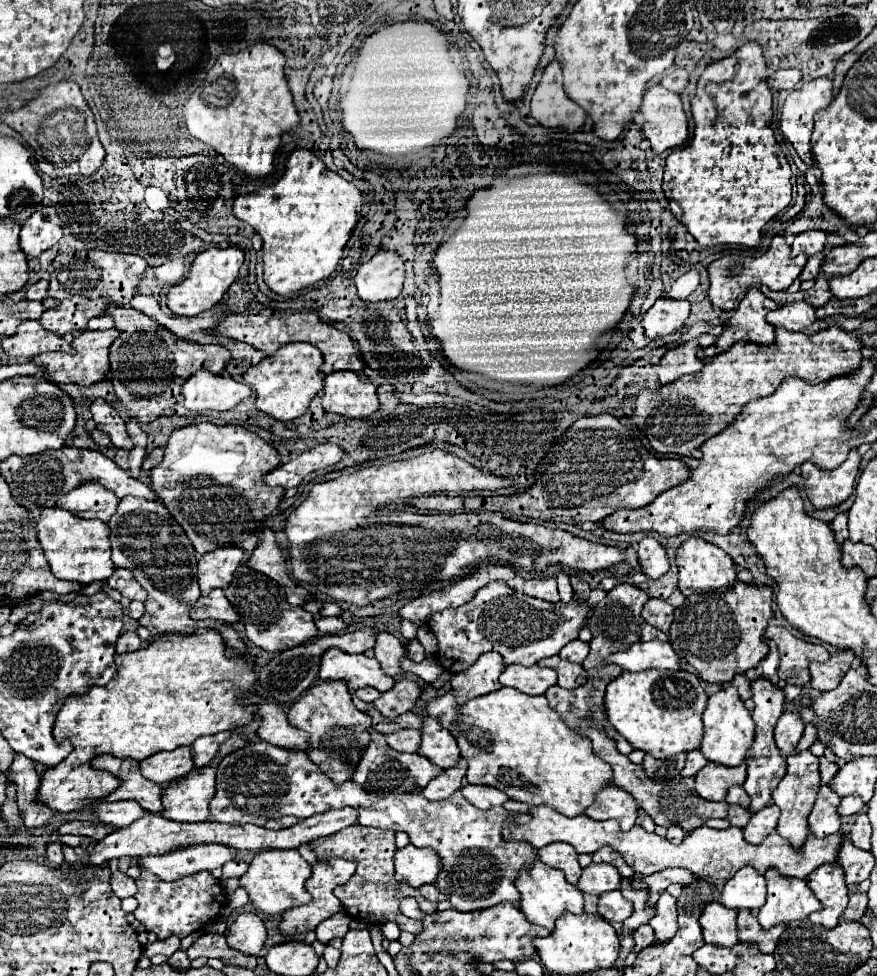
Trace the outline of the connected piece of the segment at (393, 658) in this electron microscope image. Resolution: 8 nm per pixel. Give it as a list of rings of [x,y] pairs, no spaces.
[[[381,632],[377,636],[377,646],[375,646],[375,658],[381,664],[381,670],[391,676],[391,678],[399,678],[403,668],[401,668],[401,660],[405,654],[405,646],[399,642],[399,638],[395,638],[389,632]]]

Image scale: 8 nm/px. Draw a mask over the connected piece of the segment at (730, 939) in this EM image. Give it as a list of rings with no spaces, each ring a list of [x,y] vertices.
[[[709,902],[709,906],[705,906],[701,914],[705,942],[721,948],[733,948],[735,944],[739,944],[735,920],[737,920],[735,910],[729,910],[719,902]]]

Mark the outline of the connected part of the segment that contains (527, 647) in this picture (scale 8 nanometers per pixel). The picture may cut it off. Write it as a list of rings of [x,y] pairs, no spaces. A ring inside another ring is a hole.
[[[489,582],[477,590],[467,604],[435,612],[427,620],[427,626],[439,642],[435,658],[447,672],[465,670],[465,666],[471,666],[483,652],[489,650],[499,652],[505,658],[505,664],[533,666],[543,658],[559,654],[567,642],[577,638],[587,620],[587,612],[589,606],[579,598],[573,598],[571,604],[551,604],[515,592],[503,582]]]

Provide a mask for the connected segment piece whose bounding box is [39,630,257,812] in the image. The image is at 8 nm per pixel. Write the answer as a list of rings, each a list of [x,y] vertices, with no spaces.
[[[207,630],[203,634],[167,634],[153,640],[147,648],[117,654],[115,656],[117,672],[111,682],[103,688],[93,686],[87,696],[65,700],[61,712],[57,714],[57,722],[53,726],[55,738],[69,738],[73,744],[73,752],[55,768],[49,768],[39,786],[39,798],[51,808],[59,812],[79,810],[83,804],[106,798],[119,787],[119,778],[104,770],[93,770],[89,762],[97,754],[113,754],[117,758],[133,758],[143,760],[161,750],[175,750],[179,746],[193,744],[199,736],[211,736],[225,730],[235,730],[255,720],[255,704],[245,704],[245,698],[257,694],[257,672],[255,662],[249,654],[227,656],[227,646],[217,630]]]

